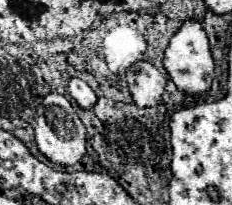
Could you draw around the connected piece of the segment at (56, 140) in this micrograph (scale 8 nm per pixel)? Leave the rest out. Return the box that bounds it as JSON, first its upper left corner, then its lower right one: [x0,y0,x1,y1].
[35,93,85,165]

